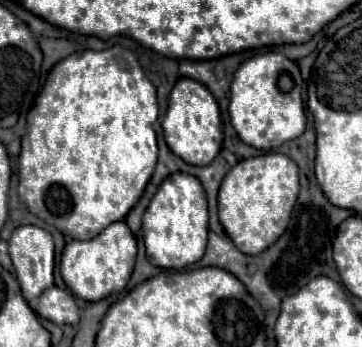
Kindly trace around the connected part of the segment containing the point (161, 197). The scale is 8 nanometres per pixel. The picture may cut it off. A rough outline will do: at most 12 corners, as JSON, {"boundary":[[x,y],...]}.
{"boundary":[[169,175],[143,215],[151,265],[183,269],[207,245],[197,177]]}

